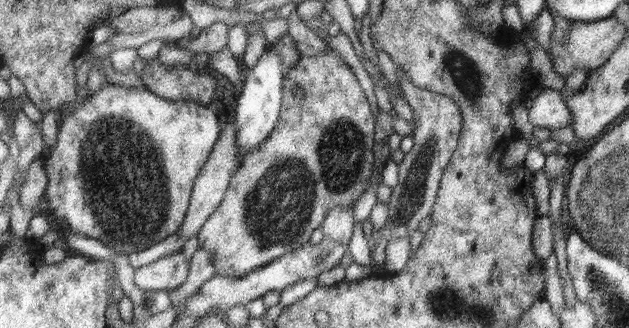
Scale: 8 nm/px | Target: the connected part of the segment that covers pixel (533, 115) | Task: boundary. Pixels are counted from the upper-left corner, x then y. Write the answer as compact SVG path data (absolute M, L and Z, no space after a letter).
M545 87L531 106L529 120L533 126L544 127L550 131L573 125L573 115L567 105L565 94Z

